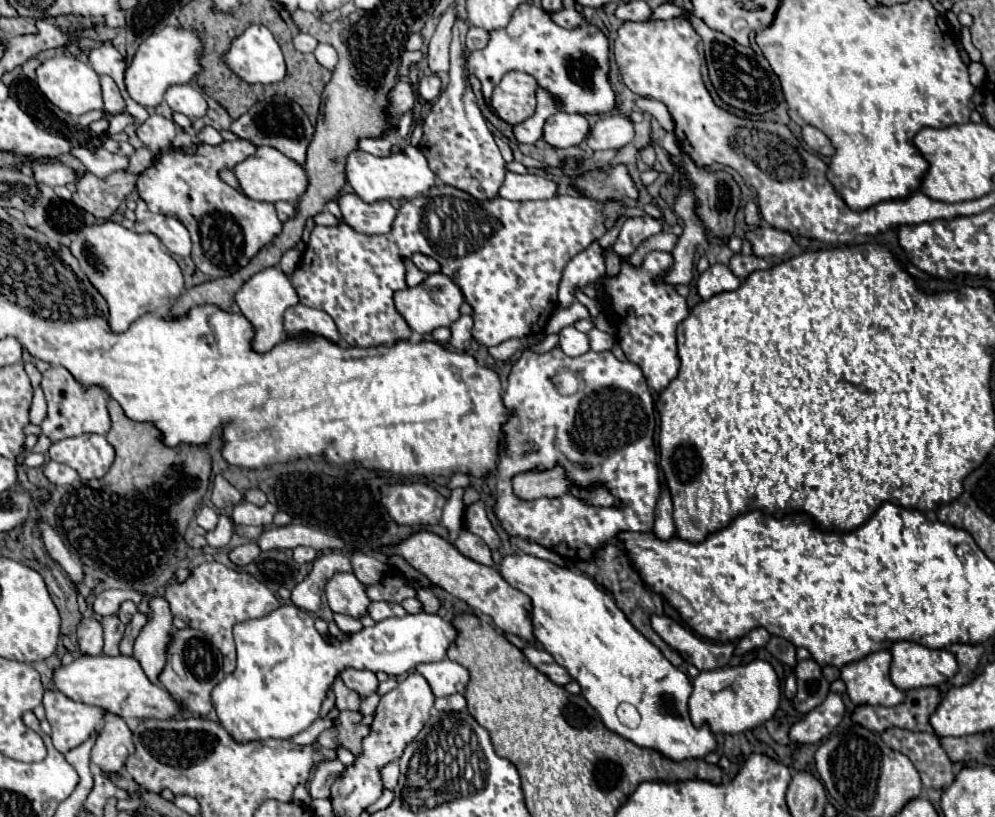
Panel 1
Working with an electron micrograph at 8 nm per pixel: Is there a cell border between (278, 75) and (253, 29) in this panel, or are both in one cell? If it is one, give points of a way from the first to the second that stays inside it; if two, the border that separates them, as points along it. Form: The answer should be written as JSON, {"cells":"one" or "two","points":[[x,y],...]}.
{"cells":"one","points":[[249,43]]}

